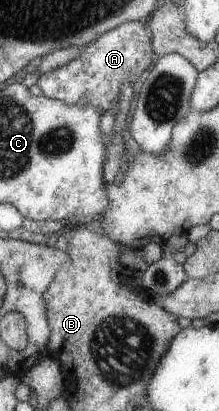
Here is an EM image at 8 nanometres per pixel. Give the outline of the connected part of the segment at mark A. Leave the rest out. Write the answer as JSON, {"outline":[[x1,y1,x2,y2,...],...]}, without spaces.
{"outline":[[133,21,130,23,122,23,120,26,106,31,102,35,98,35,93,43,88,43,79,55,70,59,62,66,53,68,52,70,43,72,35,82,36,86,41,90,43,97,63,102,67,105,85,104,97,109,100,114,106,112,114,106,118,100,120,92,120,82,128,80,133,83,152,62,152,50,150,50,151,38,148,38,148,30,144,28,142,21]]}

